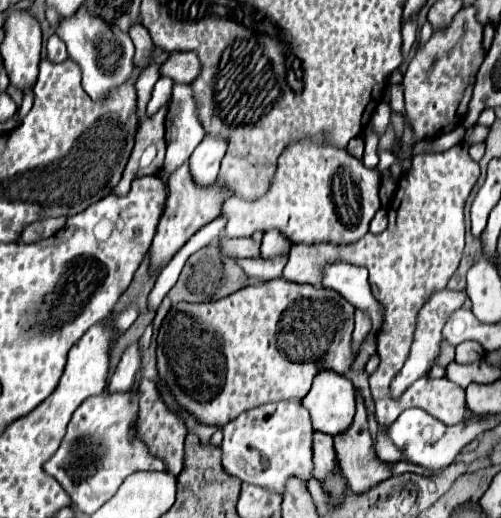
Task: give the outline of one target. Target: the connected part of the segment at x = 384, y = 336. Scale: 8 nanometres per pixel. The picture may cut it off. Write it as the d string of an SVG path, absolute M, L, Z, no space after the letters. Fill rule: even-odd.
M462 141L438 153L414 155L414 165L398 181L398 189L388 205L388 227L380 235L364 235L350 245L314 243L292 245L288 265L284 267L284 279L294 283L320 285L320 267L324 263L348 261L368 269L368 281L374 299L384 307L382 327L378 331L378 355L380 365L370 375L370 391L376 401L376 455L386 463L404 461L402 453L396 453L394 443L388 437L390 425L398 415L410 407L424 409L444 425L456 425L468 419L464 407L464 389L452 381L418 379L400 399L388 395L390 381L400 373L407 360L416 329L416 311L430 299L432 293L442 291L450 277L456 273L465 247L464 206L471 190L480 177L480 165L469 156L470 145Z

